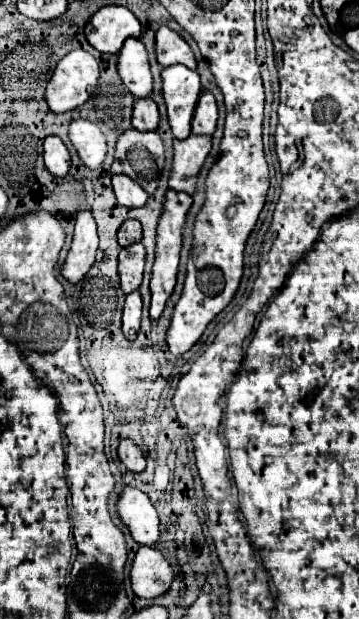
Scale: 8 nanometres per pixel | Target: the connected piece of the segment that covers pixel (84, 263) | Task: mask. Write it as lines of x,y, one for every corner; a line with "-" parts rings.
80,211
76,215
72,247
68,251
66,263
60,273
70,283
78,283
90,271
90,267
94,263
96,249
98,249
98,235
96,235
94,217
90,211

